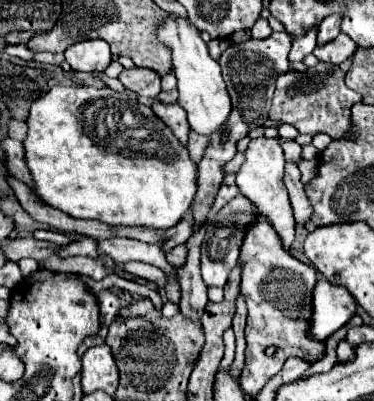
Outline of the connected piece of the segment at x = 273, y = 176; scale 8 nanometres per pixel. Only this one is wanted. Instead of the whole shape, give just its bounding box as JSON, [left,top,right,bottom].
[237,137,295,249]

